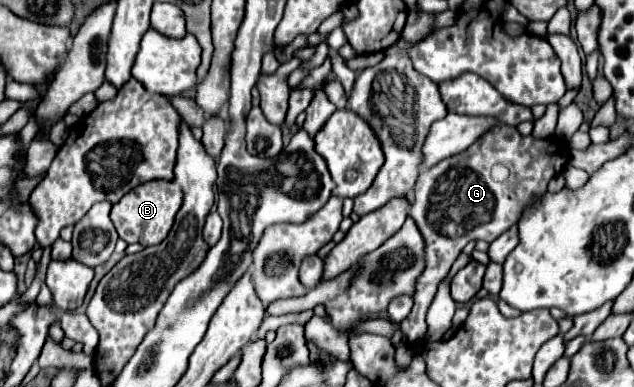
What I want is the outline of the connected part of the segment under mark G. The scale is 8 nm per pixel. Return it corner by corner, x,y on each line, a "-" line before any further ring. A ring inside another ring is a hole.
496,123
466,151
452,155
450,159
442,159
442,163
436,163
428,171
420,173
414,187
416,199
412,203
410,217
424,239
426,267
416,279
414,307
400,323
410,347
418,347
424,341
428,329
426,311
438,291
440,281
448,275
462,247
476,239
492,243
498,235
514,225
518,211
522,211
522,207
526,207
534,195
546,193
548,181
568,163
570,153
568,147
562,145
568,143
560,137
524,137
516,127

